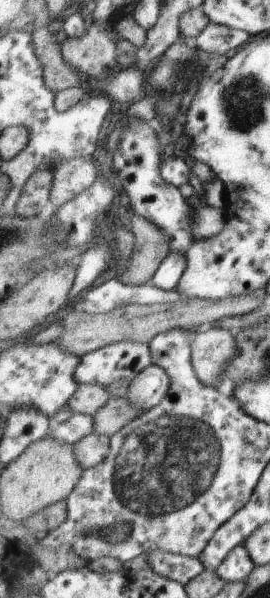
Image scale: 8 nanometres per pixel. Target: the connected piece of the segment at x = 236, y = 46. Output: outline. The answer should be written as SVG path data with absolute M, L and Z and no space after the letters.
M210 23L210 26L195 40L195 44L203 55L230 54L232 50L239 51L252 40L252 34L240 29Z

